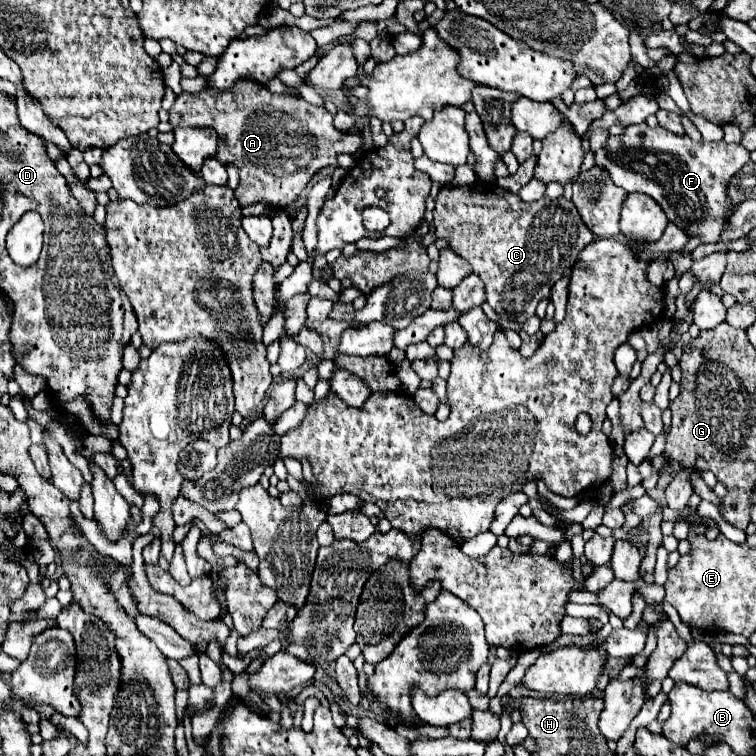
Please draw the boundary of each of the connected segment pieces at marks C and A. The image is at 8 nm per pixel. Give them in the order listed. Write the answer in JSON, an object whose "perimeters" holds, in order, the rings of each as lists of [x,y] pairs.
{"perimeters":[[[[475,182],[471,186],[445,184],[439,190],[439,196],[435,198],[433,224],[435,224],[437,238],[445,238],[449,242],[449,248],[457,252],[463,260],[467,260],[473,268],[473,274],[477,274],[483,280],[489,306],[501,318],[519,324],[535,316],[535,308],[539,300],[543,296],[549,296],[551,286],[571,270],[579,252],[595,238],[593,232],[583,224],[571,200],[565,200],[561,196],[553,202],[549,198],[541,198],[537,202],[523,202],[515,194],[499,188],[495,182],[493,184]]],[[[237,80],[229,90],[205,88],[197,94],[181,92],[169,110],[169,122],[177,126],[211,126],[219,134],[217,158],[227,164],[235,162],[239,166],[239,186],[235,190],[235,198],[241,206],[249,206],[255,202],[267,202],[275,206],[289,206],[303,190],[303,186],[311,180],[311,176],[325,166],[337,166],[335,158],[339,152],[359,154],[363,152],[363,130],[355,134],[343,134],[339,140],[339,130],[331,124],[331,114],[323,114],[323,106],[315,106],[305,102],[303,98],[283,98],[281,94],[269,92],[263,84],[255,80]]]]}

